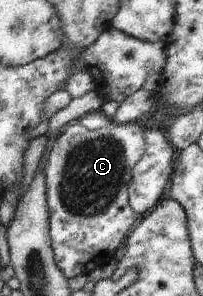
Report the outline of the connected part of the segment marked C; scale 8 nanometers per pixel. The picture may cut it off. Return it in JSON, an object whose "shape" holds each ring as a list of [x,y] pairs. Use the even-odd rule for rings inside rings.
{"shape":[[[114,120],[95,131],[89,131],[80,122],[74,122],[51,146],[48,164],[43,170],[49,235],[56,264],[67,279],[78,274],[87,275],[91,270],[108,264],[138,222],[139,216],[130,206],[127,190],[134,175],[133,168],[144,154],[145,130],[136,123],[122,124]]]}

